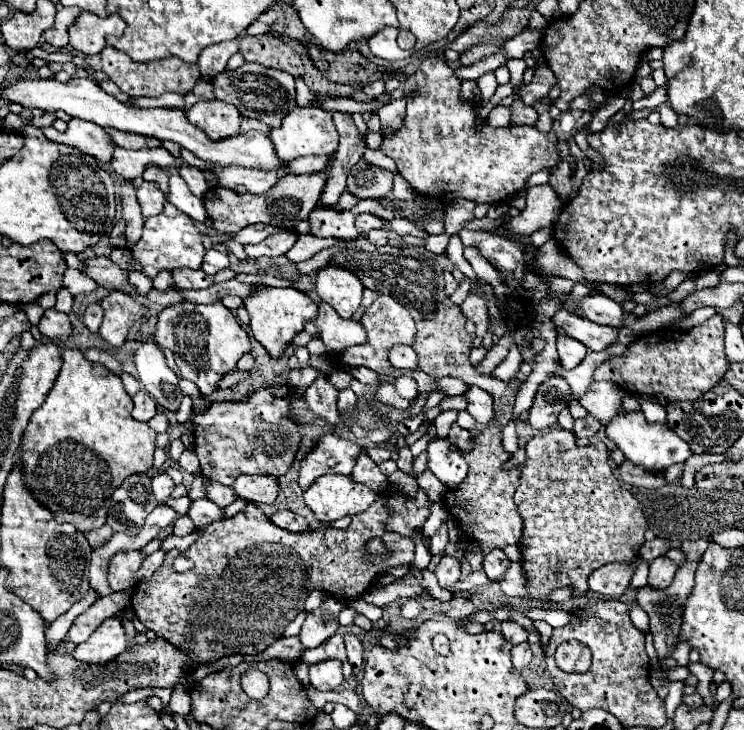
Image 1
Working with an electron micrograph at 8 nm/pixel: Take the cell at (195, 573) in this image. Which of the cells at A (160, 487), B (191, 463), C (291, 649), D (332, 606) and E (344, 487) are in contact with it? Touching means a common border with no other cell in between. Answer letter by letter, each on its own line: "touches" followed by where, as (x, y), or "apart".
A: apart
B: apart
C: touches (269, 645)
D: touches (337, 597)
E: touches (367, 507)

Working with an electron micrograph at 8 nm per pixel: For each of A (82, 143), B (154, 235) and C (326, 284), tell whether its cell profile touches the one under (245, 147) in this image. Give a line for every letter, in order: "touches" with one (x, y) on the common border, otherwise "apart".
A: touches (88, 120)
B: apart
C: apart

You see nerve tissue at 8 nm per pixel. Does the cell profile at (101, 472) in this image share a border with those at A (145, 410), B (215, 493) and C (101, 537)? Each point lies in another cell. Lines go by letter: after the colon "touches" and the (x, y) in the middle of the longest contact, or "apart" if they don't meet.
A: touches (133, 415)
B: apart
C: touches (94, 528)

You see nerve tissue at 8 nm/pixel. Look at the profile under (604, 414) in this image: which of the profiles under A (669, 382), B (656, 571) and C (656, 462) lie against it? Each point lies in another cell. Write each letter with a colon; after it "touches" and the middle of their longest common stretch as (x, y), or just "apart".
A: touches (611, 382)
B: apart
C: touches (613, 418)

